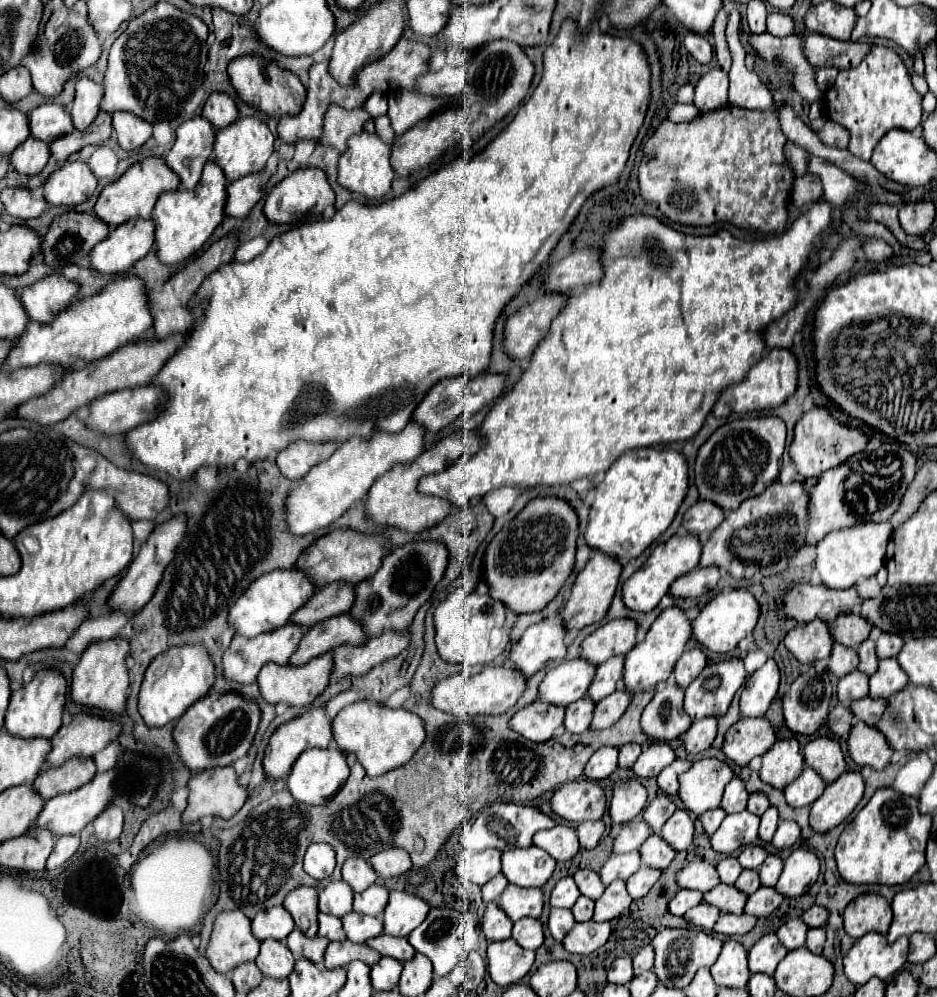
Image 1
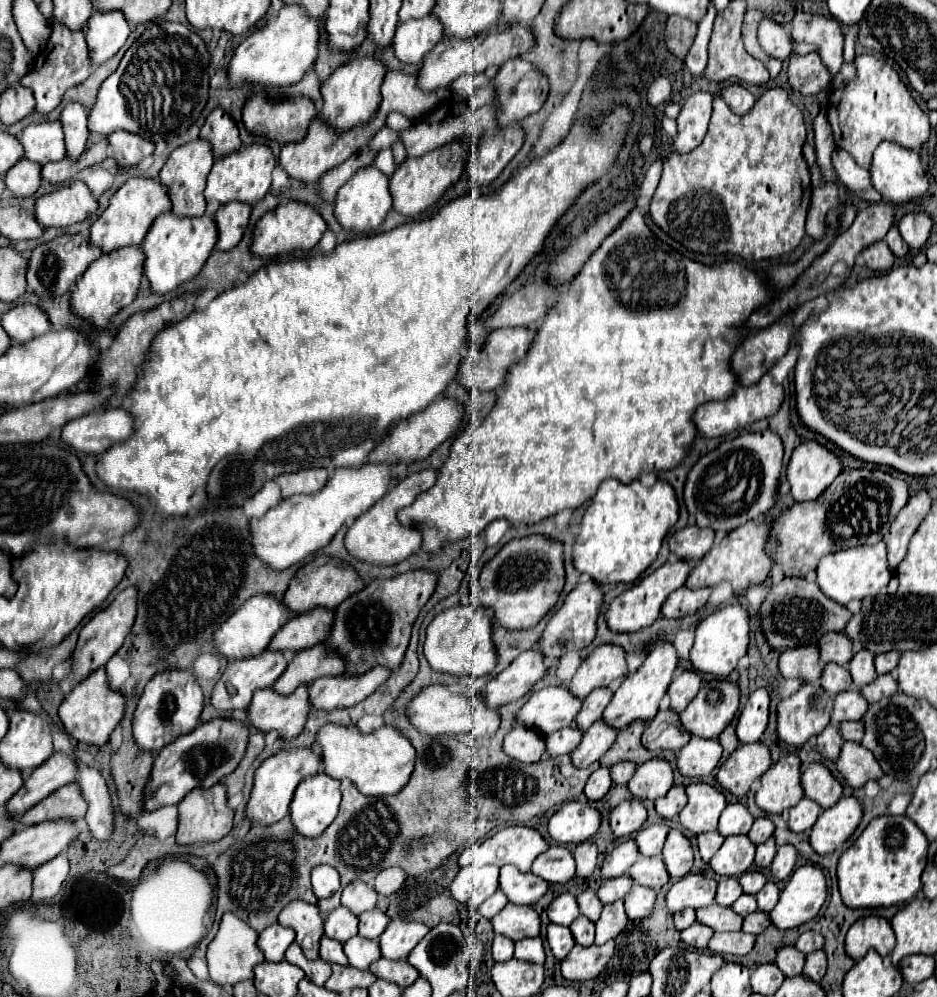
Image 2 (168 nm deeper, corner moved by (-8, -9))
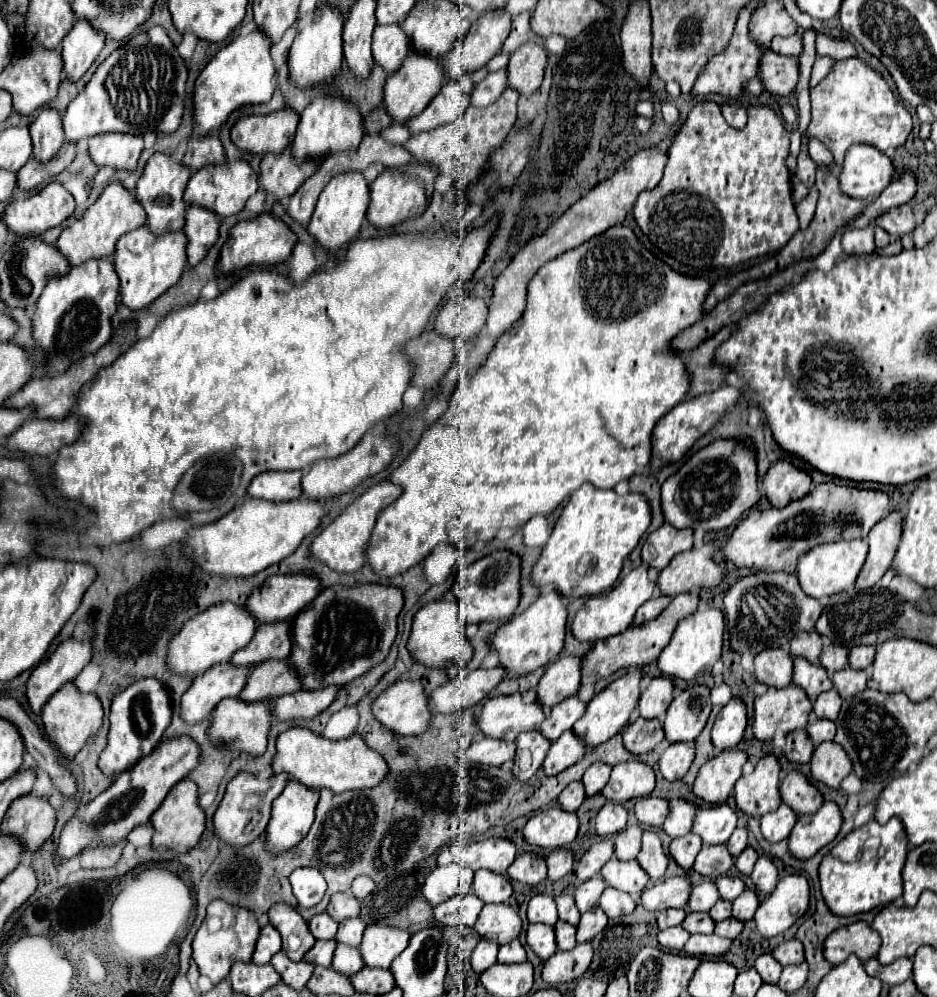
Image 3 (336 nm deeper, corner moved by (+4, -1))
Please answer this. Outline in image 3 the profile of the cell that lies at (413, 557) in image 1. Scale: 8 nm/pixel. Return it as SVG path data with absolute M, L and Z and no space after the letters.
M366 583L358 587L326 587L294 619L290 663L300 673L302 689L346 685L382 663L396 639L396 617L404 607L400 587Z

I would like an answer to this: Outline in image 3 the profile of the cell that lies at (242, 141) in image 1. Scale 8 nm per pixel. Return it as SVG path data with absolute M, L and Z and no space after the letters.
M246 159L224 161L224 163L218 163L218 165L198 169L186 185L184 201L190 203L190 205L206 207L206 209L218 213L220 217L228 217L228 215L234 215L234 213L242 211L246 199L252 193L256 193L256 189L258 189L258 175L254 173L252 165Z

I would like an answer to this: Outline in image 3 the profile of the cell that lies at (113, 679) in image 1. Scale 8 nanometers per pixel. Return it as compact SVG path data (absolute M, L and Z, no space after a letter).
M74 681L66 683L62 689L58 689L48 703L42 709L42 723L44 723L44 733L48 735L50 741L56 743L56 747L68 757L72 759L88 741L88 737L98 731L102 727L102 717L104 717L104 709L102 703L98 699L98 695L94 693L82 693Z

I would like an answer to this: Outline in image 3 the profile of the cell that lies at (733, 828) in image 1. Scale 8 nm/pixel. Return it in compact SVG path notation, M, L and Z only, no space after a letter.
M714 845L714 847L702 847L702 851L696 857L694 871L706 877L722 877L730 867L734 865L734 857L730 851L726 851L726 845Z

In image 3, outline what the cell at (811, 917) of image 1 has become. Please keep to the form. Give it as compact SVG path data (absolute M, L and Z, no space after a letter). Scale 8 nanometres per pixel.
M796 937L780 943L774 953L772 953L782 965L792 965L792 963L802 963L804 961L804 947L798 943Z

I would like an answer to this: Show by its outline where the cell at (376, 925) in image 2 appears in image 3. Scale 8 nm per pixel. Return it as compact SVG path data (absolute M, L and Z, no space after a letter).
M354 917L354 919L344 919L338 927L338 935L336 935L336 941L340 943L348 943L348 945L360 945L362 941L362 933L366 929L366 923L362 923L360 917Z

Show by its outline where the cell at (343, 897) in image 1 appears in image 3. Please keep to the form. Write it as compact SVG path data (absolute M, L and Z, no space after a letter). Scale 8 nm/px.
M318 913L308 921L308 927L316 939L334 939L338 931L338 921L334 921L328 913Z

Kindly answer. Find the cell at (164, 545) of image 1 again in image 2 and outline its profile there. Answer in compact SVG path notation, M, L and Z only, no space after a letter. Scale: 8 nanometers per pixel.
M134 587L124 589L122 593L116 595L116 599L112 601L110 607L98 611L80 631L76 649L72 651L70 659L72 659L72 675L82 681L86 679L90 673L94 673L98 667L104 667L108 663L108 659L120 649L120 645L124 643L126 635L130 633L130 627L134 625L134 611L136 611L136 591Z

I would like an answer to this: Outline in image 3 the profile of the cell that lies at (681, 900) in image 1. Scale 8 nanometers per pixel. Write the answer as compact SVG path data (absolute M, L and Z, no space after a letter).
M666 909L662 913L658 913L658 927L660 929L668 929L674 925L680 925L684 921L686 913L682 909Z

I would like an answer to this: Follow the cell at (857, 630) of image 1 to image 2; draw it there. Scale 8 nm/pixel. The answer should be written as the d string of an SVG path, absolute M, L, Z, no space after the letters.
M826 633L818 639L818 649L820 649L820 661L822 663L836 663L846 667L850 663L852 647L850 639L846 639L844 633Z

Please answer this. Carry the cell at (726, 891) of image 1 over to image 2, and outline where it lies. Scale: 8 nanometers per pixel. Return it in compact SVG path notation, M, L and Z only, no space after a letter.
M710 905L696 911L696 921L702 925L708 925L714 931L740 931L742 917L732 913L730 907L718 907Z

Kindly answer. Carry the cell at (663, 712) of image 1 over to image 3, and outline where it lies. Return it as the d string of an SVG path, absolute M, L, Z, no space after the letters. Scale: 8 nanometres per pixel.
M638 717L634 723L628 725L628 729L624 733L624 747L634 755L650 753L662 741L664 741L662 723L658 719Z

